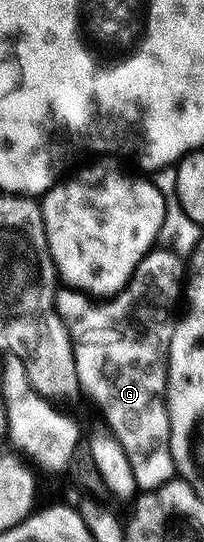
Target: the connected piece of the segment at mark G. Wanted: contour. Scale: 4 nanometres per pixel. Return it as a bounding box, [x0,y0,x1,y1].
[56,247,186,490]

